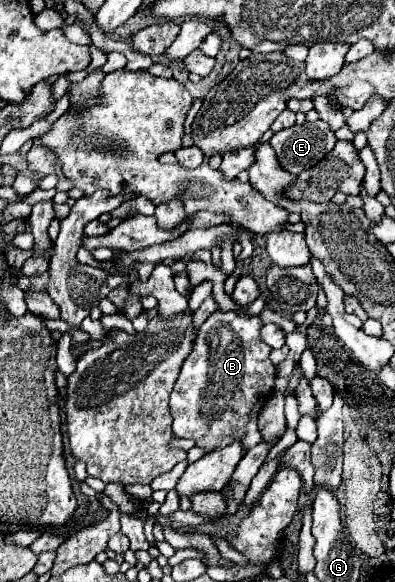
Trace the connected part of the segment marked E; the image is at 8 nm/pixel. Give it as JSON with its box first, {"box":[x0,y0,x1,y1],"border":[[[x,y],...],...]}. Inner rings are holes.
{"box":[269,120,337,174],"border":[[[323,120],[307,122],[303,126],[285,128],[269,140],[269,144],[277,152],[279,164],[293,174],[299,174],[307,168],[313,168],[325,154],[329,154],[335,146],[337,138],[329,130],[329,124]]]}

